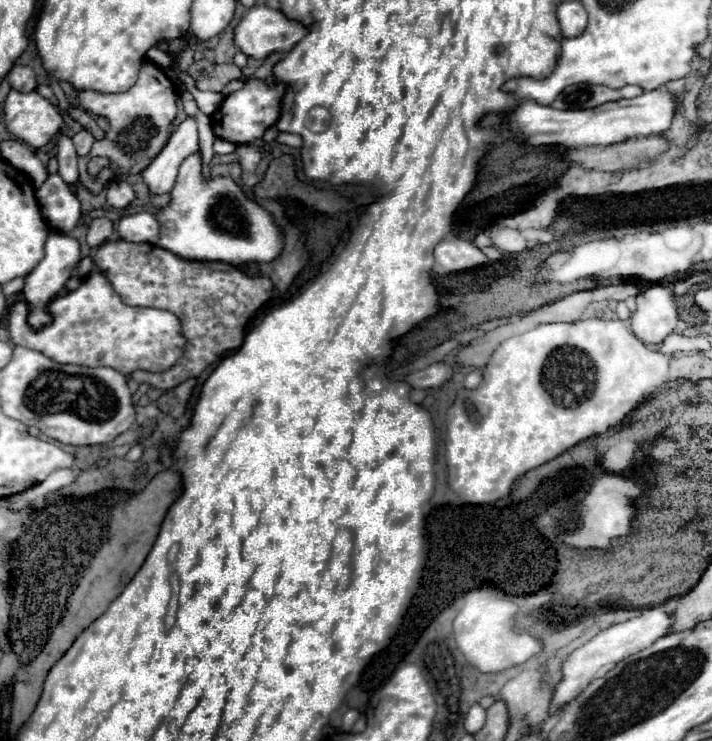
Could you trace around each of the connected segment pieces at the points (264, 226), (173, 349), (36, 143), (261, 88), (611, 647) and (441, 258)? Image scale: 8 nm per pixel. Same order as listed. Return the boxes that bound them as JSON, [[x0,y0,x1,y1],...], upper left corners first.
[[157,152,283,264],[9,272,185,376],[3,90,67,148],[211,80,285,144],[551,606,673,712],[435,236,489,274]]

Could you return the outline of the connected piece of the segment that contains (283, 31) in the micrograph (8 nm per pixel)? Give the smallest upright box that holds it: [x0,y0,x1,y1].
[235,6,307,58]

